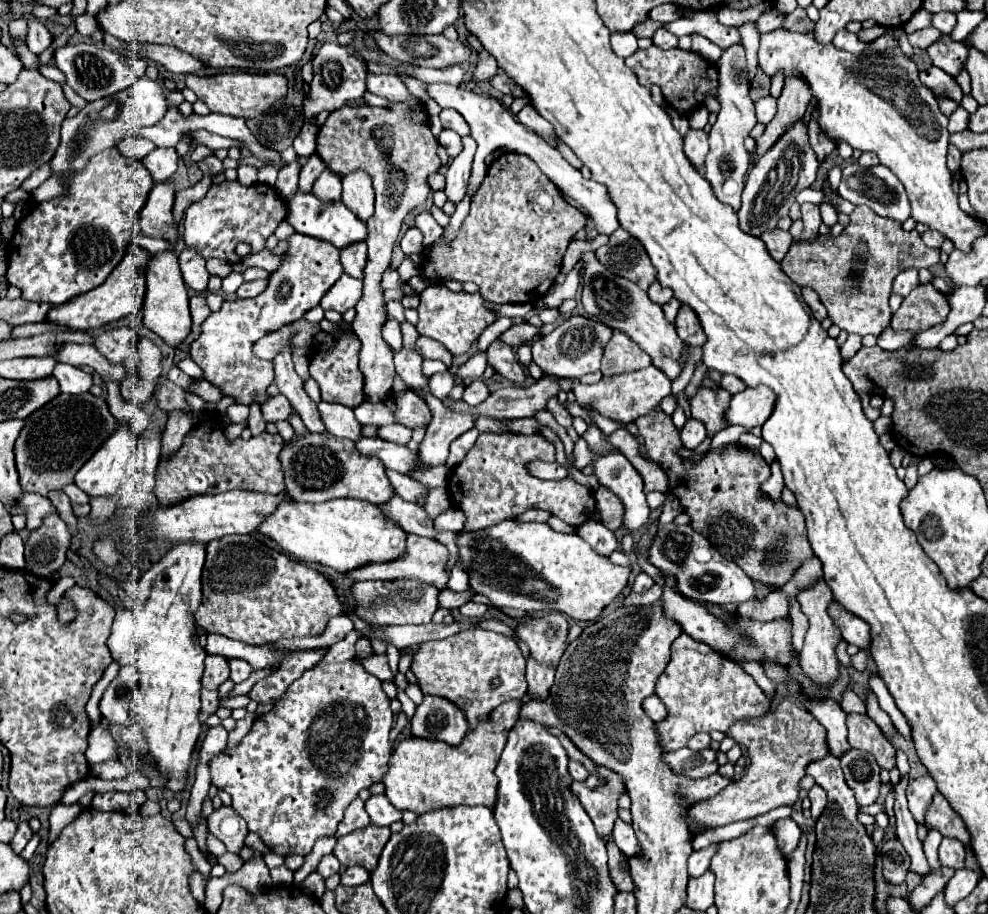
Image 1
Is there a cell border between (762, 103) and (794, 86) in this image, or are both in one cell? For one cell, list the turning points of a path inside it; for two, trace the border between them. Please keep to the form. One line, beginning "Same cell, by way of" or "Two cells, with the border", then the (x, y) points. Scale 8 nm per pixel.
Two cells, with the border (766, 125), (769, 124), (771, 120), (773, 120), (775, 114), (777, 113), (778, 99)

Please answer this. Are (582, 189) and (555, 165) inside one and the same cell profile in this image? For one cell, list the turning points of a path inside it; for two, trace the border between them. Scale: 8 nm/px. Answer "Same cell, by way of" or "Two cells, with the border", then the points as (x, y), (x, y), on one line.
Same cell, by way of (568, 180)

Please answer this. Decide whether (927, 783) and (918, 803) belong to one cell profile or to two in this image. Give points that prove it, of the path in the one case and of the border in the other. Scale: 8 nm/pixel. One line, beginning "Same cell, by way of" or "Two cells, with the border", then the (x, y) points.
Same cell, by way of (925, 794)

